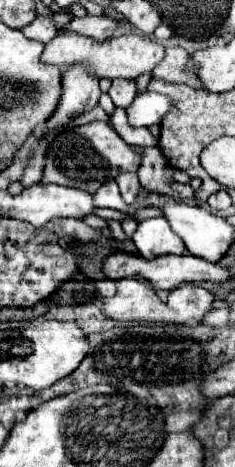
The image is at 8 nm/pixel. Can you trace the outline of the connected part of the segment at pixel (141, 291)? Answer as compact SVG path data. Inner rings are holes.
M118 279L116 281L116 295L102 299L106 315L118 321L152 321L152 323L182 323L182 325L198 325L206 311L212 309L214 295L198 285L180 285L166 293L162 299L158 291L152 289L152 285L144 279Z

